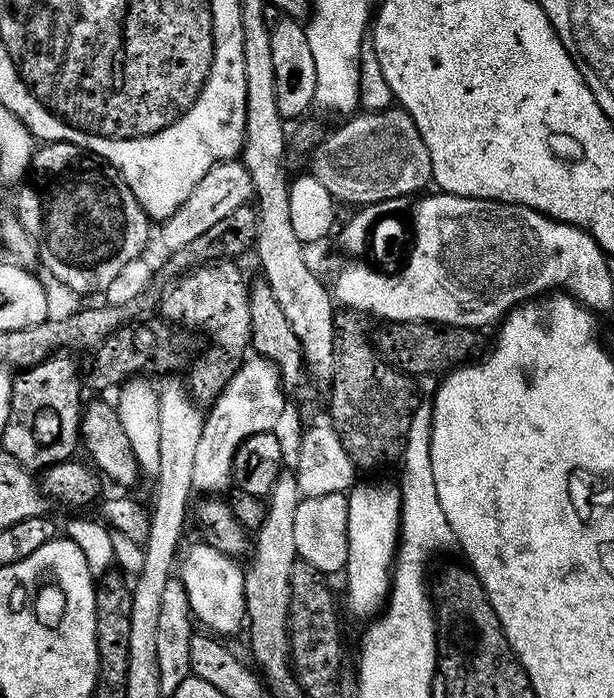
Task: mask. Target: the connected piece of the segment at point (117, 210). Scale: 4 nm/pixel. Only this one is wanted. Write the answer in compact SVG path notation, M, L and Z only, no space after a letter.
M51 141L37 147L31 171L30 184L17 189L14 210L26 231L34 234L40 207L46 237L38 244L39 260L76 292L105 291L122 267L145 253L151 223L144 208L115 167L72 143Z

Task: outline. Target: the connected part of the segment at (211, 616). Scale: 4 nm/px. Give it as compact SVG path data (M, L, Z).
M211 543L196 544L184 560L182 581L189 598L191 615L205 624L207 631L221 637L232 636L246 624L244 607L244 568L227 552L220 551Z

